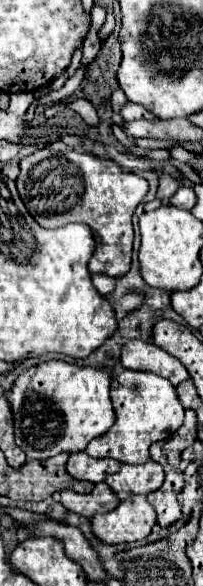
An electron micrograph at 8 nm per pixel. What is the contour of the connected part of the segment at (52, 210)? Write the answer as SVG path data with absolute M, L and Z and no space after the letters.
M39 151L33 155L27 155L21 159L21 173L17 177L17 189L19 195L31 213L31 217L47 229L53 227L63 227L67 223L85 223L91 227L93 237L95 237L95 253L89 261L89 271L91 273L103 273L109 277L121 277L129 271L131 267L131 249L133 249L133 225L131 217L135 213L135 207L143 201L147 195L147 181L135 173L123 171L119 165L115 165L111 159L103 159L91 153L77 153L77 151L67 151L67 153L49 153L47 157L39 159Z

